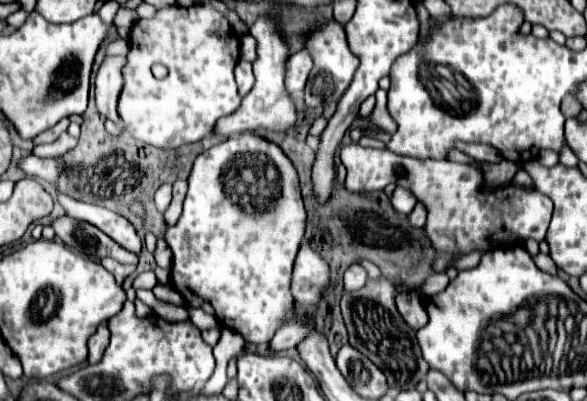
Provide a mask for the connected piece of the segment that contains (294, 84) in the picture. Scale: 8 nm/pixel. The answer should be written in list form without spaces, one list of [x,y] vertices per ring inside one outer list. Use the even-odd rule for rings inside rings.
[[[305,49],[291,55],[291,59],[287,61],[287,73],[285,73],[285,87],[289,95],[297,95],[303,91],[311,67],[313,67],[313,61],[309,53],[305,53]]]

